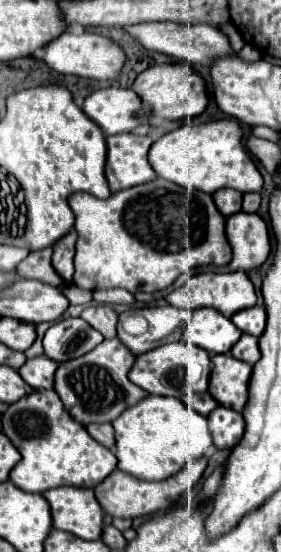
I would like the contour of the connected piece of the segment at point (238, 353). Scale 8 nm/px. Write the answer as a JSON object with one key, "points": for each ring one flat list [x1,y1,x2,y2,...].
{"points":[[243,333,241,339,233,345,231,355,233,355,235,359,239,359,239,361,245,361,245,363,249,363,249,365,255,365,255,363,259,361,259,357,261,357,261,355,259,355,259,347,257,347,257,339,255,339,253,335]]}

